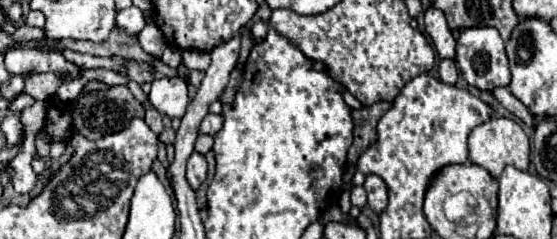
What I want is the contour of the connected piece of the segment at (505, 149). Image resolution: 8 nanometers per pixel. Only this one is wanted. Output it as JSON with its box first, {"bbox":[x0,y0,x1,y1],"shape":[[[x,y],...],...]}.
{"bbox":[469,118,529,178],"shape":[[[491,118],[485,124],[479,124],[477,128],[473,128],[473,132],[469,134],[469,160],[489,170],[489,174],[495,178],[503,172],[507,164],[519,170],[527,170],[529,168],[529,138],[515,120]]]}

